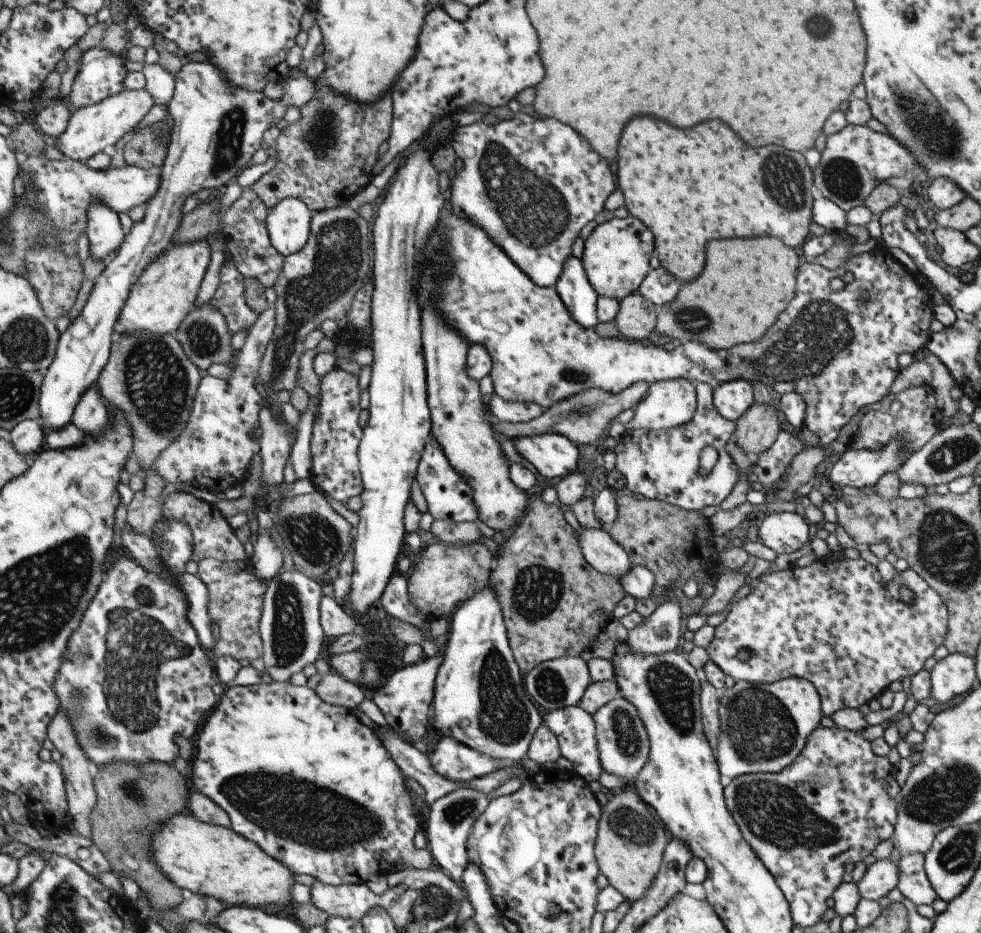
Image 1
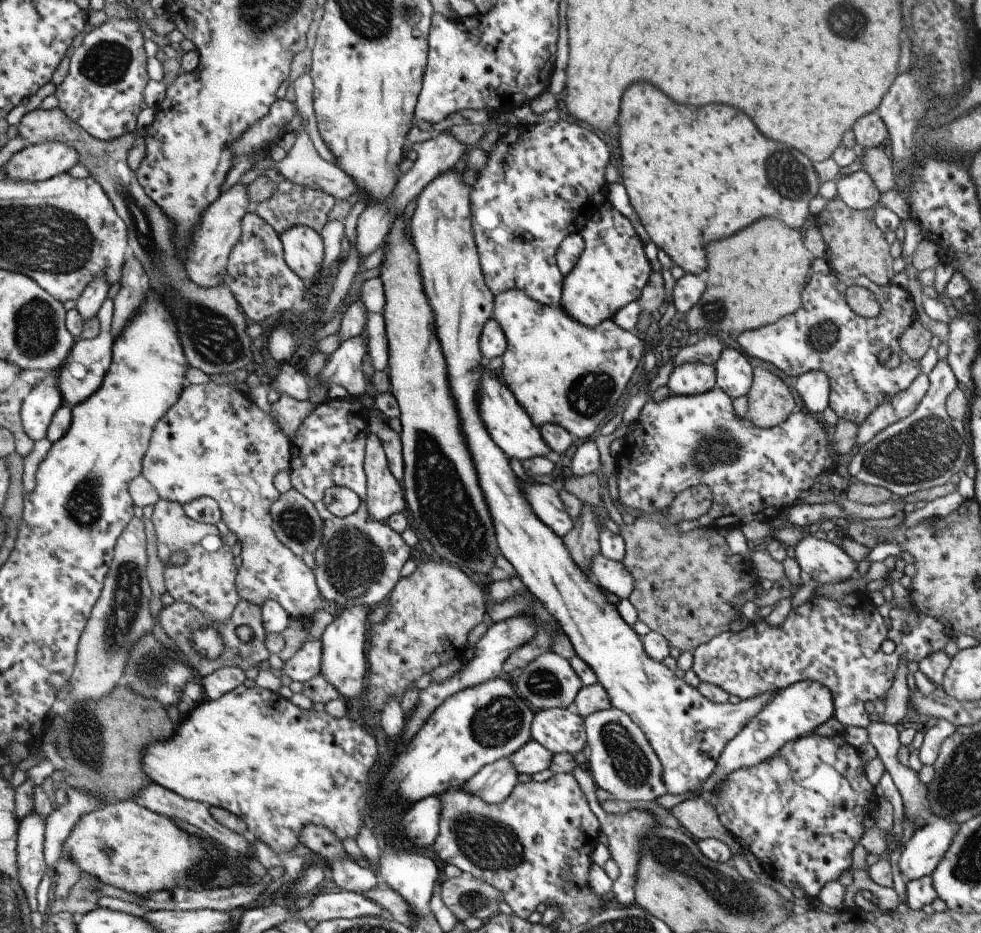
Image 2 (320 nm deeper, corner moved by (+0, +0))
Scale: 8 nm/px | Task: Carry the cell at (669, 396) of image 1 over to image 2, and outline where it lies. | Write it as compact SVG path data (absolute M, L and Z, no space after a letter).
M685 362L673 367L667 389L673 396L695 396L716 387L714 368L699 362Z

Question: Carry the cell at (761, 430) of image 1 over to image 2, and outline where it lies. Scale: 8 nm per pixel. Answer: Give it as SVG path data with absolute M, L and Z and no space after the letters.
M752 368L752 380L747 392L746 415L755 428L772 428L786 420L796 410L789 388L773 372Z

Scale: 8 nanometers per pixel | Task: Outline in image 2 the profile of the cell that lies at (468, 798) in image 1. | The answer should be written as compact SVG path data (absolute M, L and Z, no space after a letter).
M507 757L483 766L461 786L464 792L479 796L485 804L499 804L517 784L518 773Z

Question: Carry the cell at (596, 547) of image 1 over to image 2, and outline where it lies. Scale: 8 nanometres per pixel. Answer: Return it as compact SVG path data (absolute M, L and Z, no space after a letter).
M520 479L519 484L523 484L523 494L527 496L525 500L531 504L529 508L533 508L533 514L557 537L566 536L573 528L573 520L566 514L565 506L552 486L529 484Z

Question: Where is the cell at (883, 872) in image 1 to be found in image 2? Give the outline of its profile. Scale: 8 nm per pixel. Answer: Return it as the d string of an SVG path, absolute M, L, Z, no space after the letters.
M934 817L923 828L914 831L905 845L900 846L897 866L902 880L911 881L931 875L957 830L958 825L951 820Z

